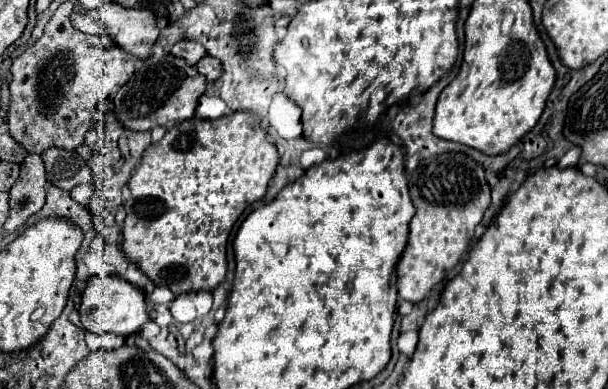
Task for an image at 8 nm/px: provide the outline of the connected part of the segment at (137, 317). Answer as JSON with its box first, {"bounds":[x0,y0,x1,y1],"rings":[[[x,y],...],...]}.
{"bounds":[79,276,151,338],"rings":[[[93,276],[87,288],[83,290],[79,314],[81,314],[81,324],[85,330],[95,332],[95,334],[111,332],[111,334],[119,334],[125,338],[139,334],[141,328],[147,322],[151,322],[145,294],[137,286],[125,282],[119,276]]]}

